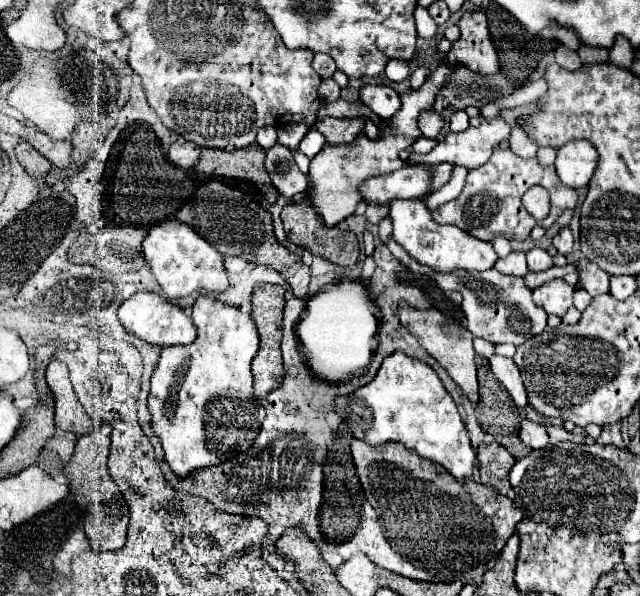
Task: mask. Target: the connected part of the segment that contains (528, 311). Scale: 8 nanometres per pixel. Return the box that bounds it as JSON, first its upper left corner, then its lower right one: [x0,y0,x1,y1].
[388,238,546,346]

